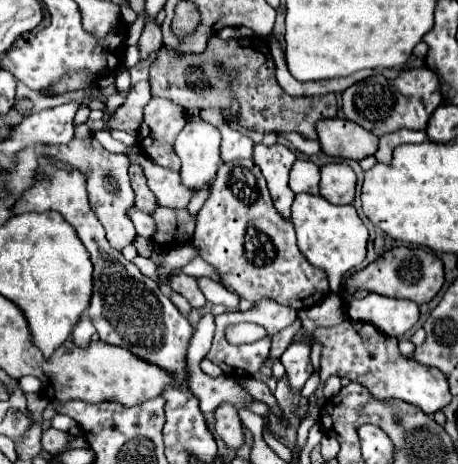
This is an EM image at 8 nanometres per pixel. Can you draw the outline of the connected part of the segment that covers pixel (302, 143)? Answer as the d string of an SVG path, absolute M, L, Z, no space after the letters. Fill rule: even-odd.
M290 133L290 135L280 135L280 139L286 139L290 141L298 151L306 153L306 155L314 155L314 153L320 153L320 143L318 141L310 141L298 133Z

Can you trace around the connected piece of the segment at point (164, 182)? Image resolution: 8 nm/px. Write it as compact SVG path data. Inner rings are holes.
M128 151L126 157L130 159L130 163L136 163L144 169L144 175L148 179L148 187L156 195L160 205L180 209L180 207L186 207L190 203L192 189L188 187L188 191L184 191L184 185L182 185L180 175L176 171L170 171L170 169L164 169L164 167L152 163L142 153Z

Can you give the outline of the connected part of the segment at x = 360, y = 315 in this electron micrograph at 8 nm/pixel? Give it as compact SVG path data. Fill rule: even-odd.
M368 293L366 297L360 299L358 297L350 299L346 305L346 315L352 321L372 323L390 337L404 335L420 319L420 311L414 301L390 299L378 293Z

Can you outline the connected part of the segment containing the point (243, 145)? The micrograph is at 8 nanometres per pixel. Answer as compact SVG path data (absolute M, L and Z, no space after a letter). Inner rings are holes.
M220 125L220 133L222 133L222 149L220 149L220 157L224 163L228 161L236 161L236 159L252 159L252 139L238 133L236 129L232 129L230 125Z

